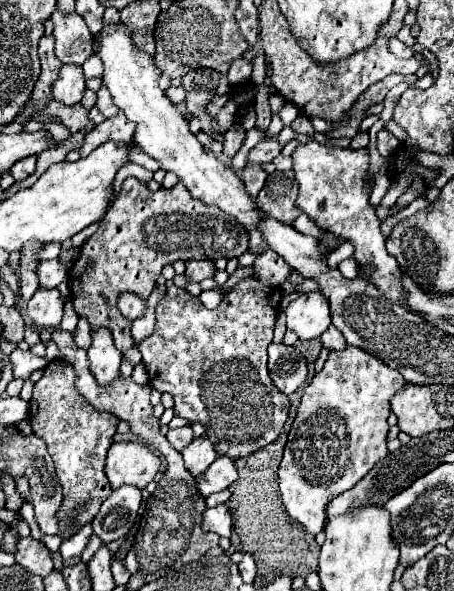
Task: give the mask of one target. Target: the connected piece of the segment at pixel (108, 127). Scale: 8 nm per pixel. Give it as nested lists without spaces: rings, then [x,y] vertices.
[[[118,112],[116,116],[104,120],[92,132],[86,134],[84,144],[80,148],[80,158],[86,158],[92,150],[96,150],[98,146],[102,146],[106,142],[126,144],[126,142],[132,140],[132,134],[134,134],[134,122],[130,122],[124,116],[124,112]]]

